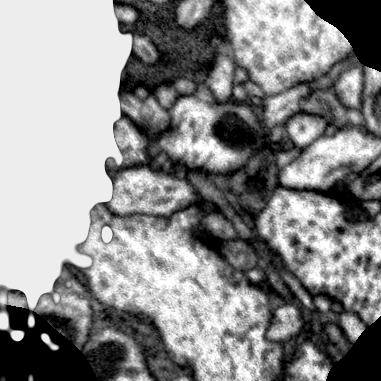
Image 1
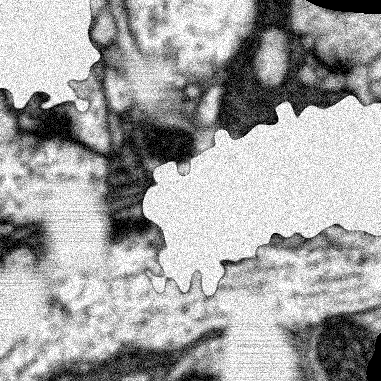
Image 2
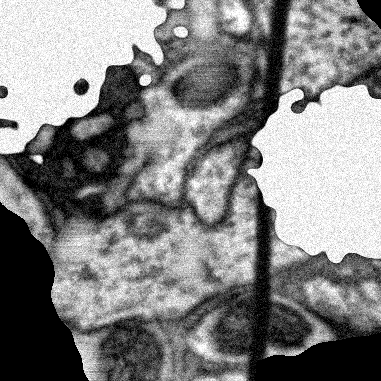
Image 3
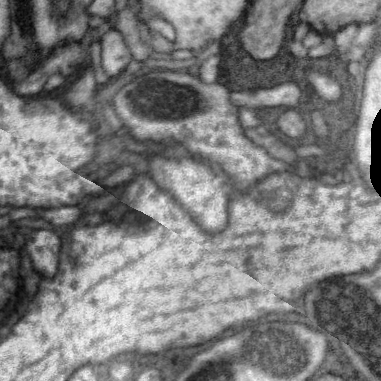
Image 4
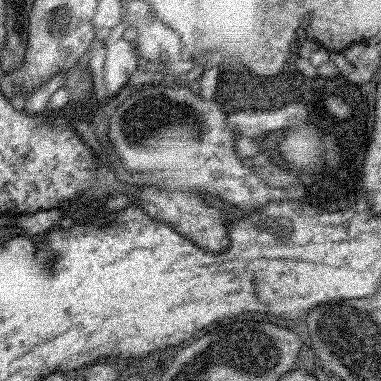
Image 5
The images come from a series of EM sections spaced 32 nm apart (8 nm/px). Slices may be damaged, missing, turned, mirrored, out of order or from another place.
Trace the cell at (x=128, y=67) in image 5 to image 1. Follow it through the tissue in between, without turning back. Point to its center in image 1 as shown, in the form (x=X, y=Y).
(x=301, y=129)

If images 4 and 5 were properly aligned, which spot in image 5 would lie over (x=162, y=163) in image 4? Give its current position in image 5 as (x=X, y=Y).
(x=152, y=196)

